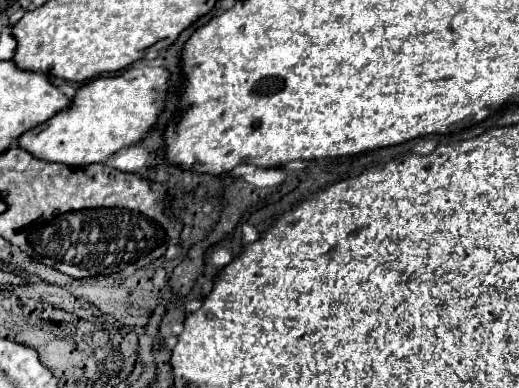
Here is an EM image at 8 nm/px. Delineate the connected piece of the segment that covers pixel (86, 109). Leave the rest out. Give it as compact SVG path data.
M134 65L124 73L100 75L84 83L68 109L54 113L42 125L22 133L18 147L44 161L60 161L64 165L90 165L104 163L112 153L130 147L154 125L164 99L168 71L152 65Z

